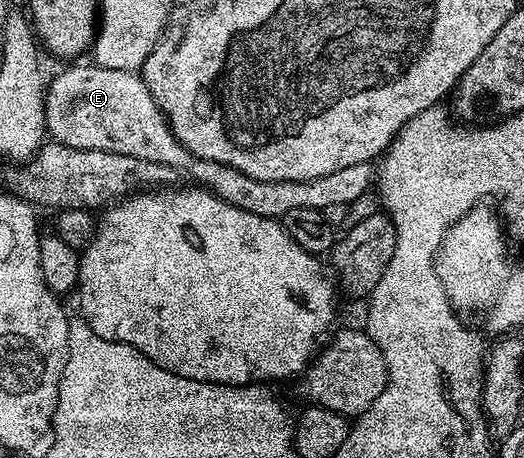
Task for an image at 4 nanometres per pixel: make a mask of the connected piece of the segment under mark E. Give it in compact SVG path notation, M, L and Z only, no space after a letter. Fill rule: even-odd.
M77 62L74 68L65 68L57 77L48 81L45 89L45 126L48 135L52 137L54 141L63 146L71 146L72 148L78 148L79 150L103 150L104 152L110 152L111 154L127 154L131 158L139 158L140 160L146 160L147 162L159 162L163 166L171 166L177 169L178 173L184 174L185 172L189 176L194 176L196 183L201 185L204 189L212 192L214 196L218 196L219 199L225 200L231 206L239 206L243 210L247 210L251 214L259 214L260 216L268 216L270 218L280 218L287 214L287 210L299 210L300 208L320 208L324 210L327 206L353 206L357 199L364 194L369 188L369 183L374 183L375 180L375 168L372 163L356 164L355 166L346 166L344 170L335 170L335 174L325 174L323 178L315 178L314 180L308 180L307 182L263 182L262 180L256 180L251 178L247 174L243 174L239 170L234 168L228 168L226 164L220 164L219 162L211 162L210 160L198 160L196 156L190 154L183 145L175 138L175 134L171 130L169 120L165 117L165 111L161 109L155 102L155 98L151 94L151 90L147 86L144 76L137 72L128 72L127 70L107 70L103 66L94 64L92 62Z

